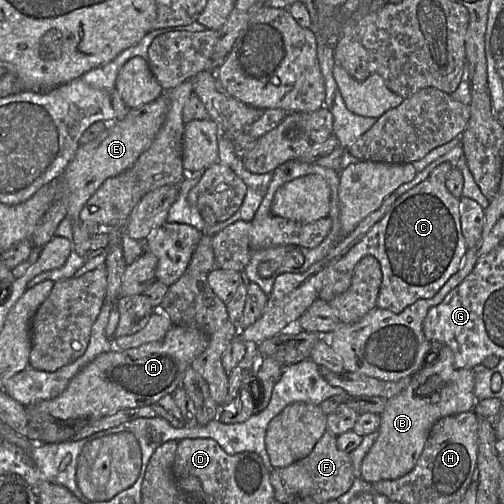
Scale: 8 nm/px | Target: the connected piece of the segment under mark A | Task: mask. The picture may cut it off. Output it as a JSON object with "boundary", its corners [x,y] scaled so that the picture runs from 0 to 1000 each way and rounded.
{"boundary":[[[341,645],[313,677],[200,700],[139,754],[115,788],[52,806],[60,845],[77,859],[79,879],[121,879],[143,873],[165,847],[240,812],[304,804],[361,766],[367,734],[413,681],[413,667],[399,655]]]}

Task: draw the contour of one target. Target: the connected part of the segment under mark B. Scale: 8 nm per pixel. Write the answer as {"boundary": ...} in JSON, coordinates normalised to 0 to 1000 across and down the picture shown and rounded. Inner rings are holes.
{"boundary":[[[889,687],[873,692],[863,720],[841,726],[817,744],[813,762],[790,784],[768,792],[756,819],[752,865],[716,919],[716,948],[732,958],[786,952],[823,927],[857,845],[871,831],[937,815],[946,798],[940,784],[940,732],[907,732]]]}

